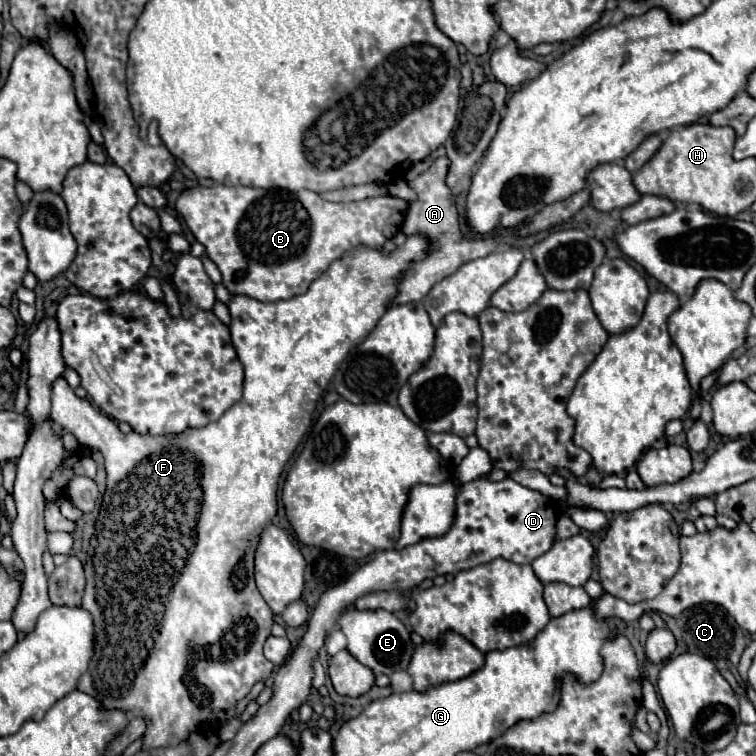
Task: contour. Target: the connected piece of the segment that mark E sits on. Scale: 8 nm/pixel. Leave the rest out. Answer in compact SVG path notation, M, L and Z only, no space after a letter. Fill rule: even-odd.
M347 610L339 618L339 628L347 638L347 650L361 664L369 666L375 674L393 674L405 670L413 656L413 642L405 624L387 610Z

